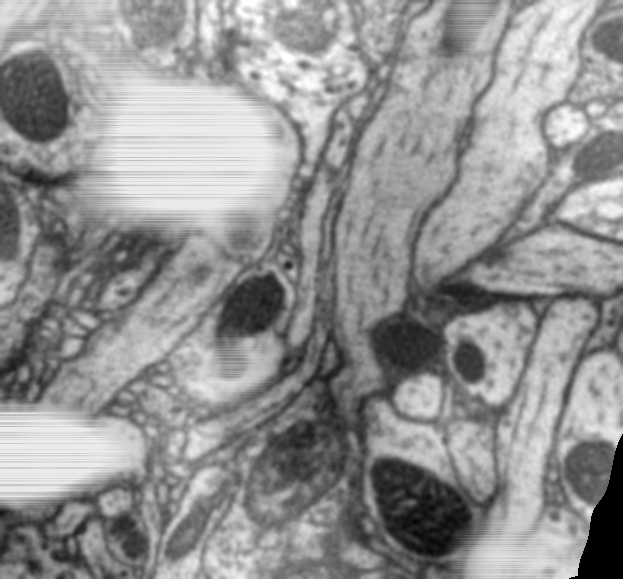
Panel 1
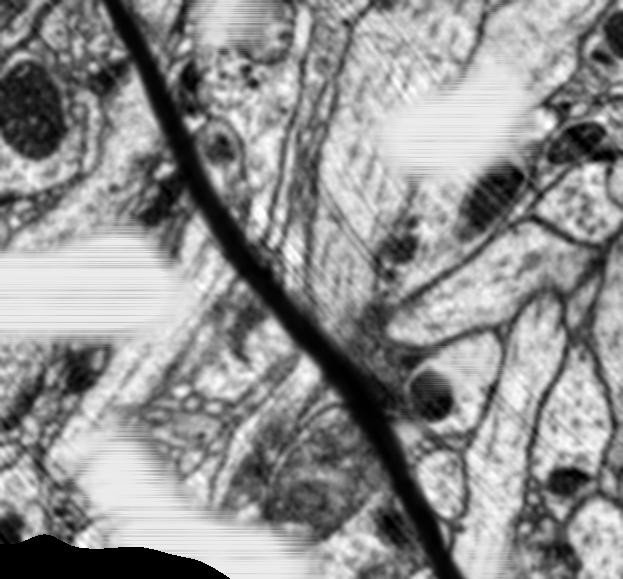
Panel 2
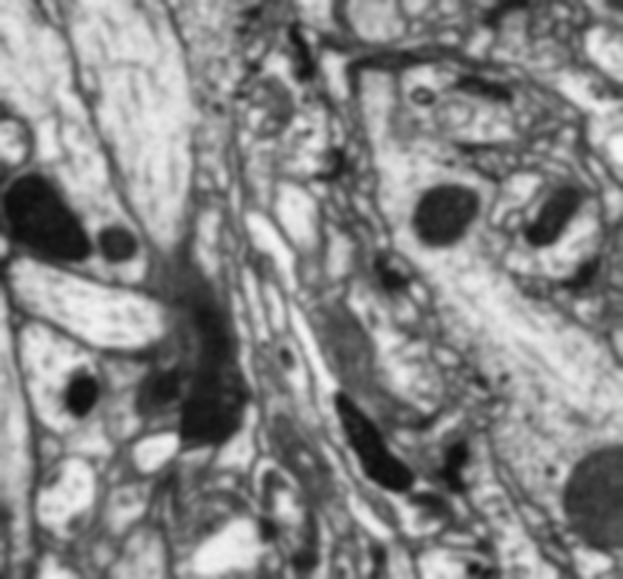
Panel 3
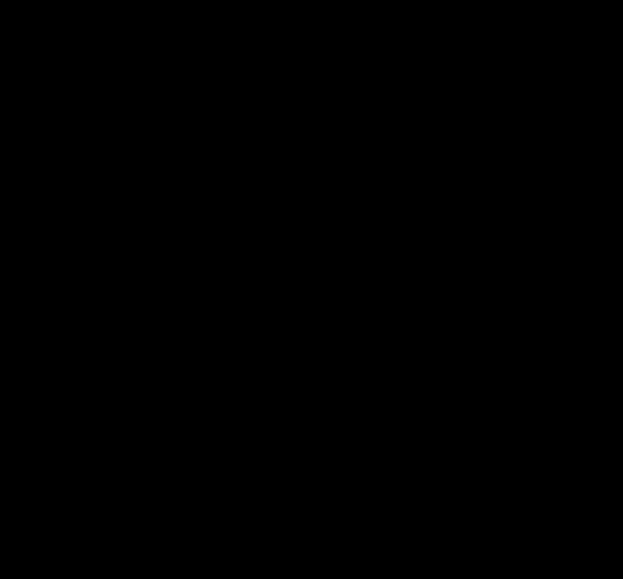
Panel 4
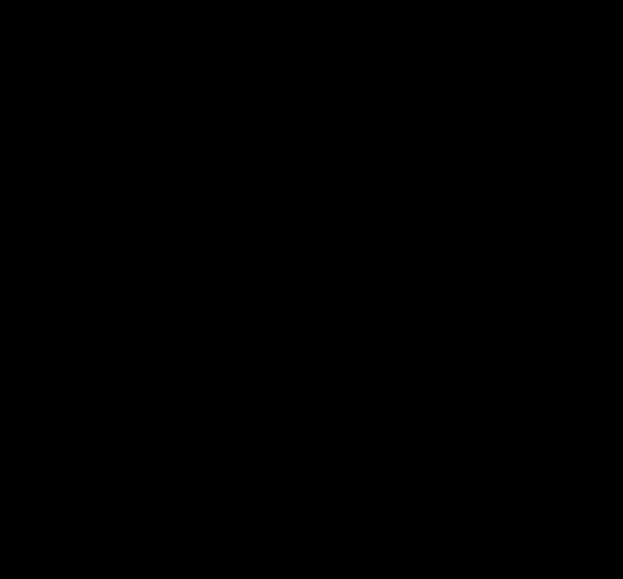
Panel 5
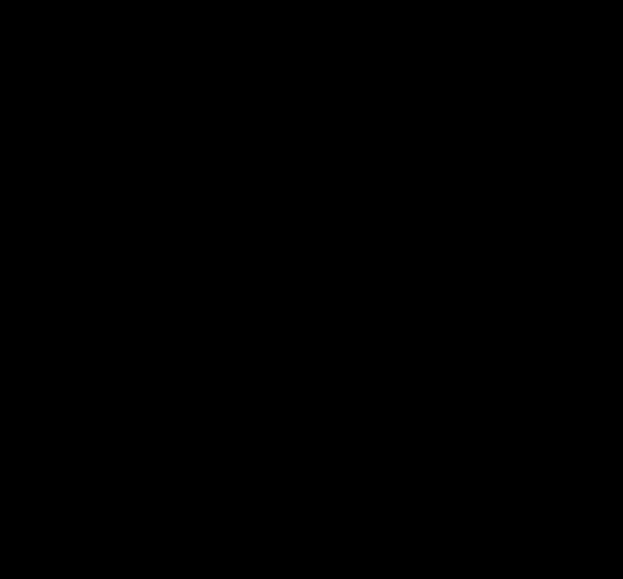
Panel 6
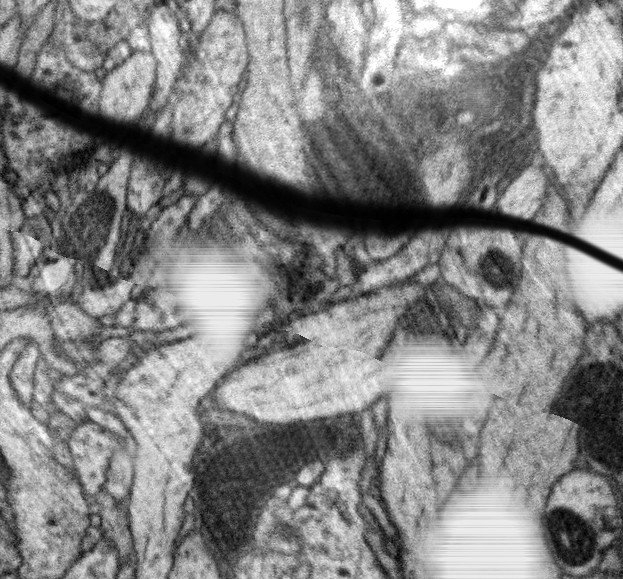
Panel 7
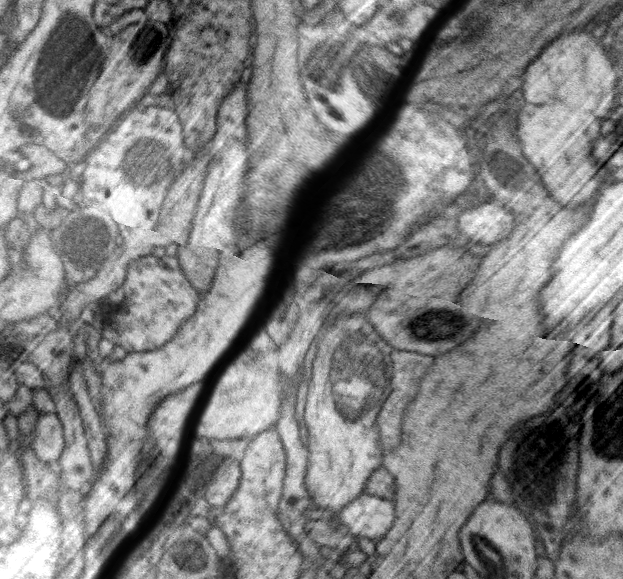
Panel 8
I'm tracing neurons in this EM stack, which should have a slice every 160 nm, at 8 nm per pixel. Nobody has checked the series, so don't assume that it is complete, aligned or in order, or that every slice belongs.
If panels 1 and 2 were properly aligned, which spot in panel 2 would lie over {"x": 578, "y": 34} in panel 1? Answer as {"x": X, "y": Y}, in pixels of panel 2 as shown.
{"x": 567, "y": 35}

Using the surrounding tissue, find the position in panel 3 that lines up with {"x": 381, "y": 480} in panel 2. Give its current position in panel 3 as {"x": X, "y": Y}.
{"x": 175, "y": 512}

